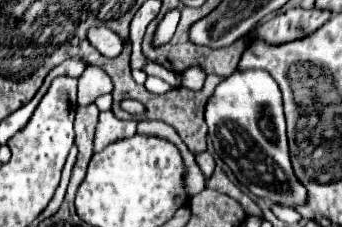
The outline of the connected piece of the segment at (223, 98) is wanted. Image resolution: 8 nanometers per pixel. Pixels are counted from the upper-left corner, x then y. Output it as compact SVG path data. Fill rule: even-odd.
M250 69L242 73L234 71L226 77L206 105L206 123L216 153L250 193L268 199L272 205L296 207L298 203L306 203L308 191L298 183L290 163L282 95L270 73Z

